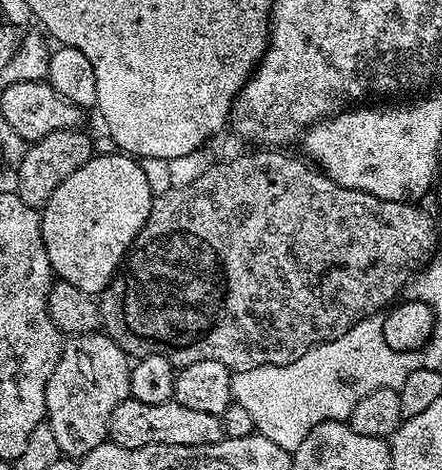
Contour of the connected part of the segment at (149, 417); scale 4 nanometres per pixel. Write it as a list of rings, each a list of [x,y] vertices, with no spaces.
[[[128,397],[113,409],[113,417],[109,417],[107,430],[110,442],[121,445],[125,449],[141,449],[145,445],[185,445],[200,447],[220,443],[225,438],[222,418],[213,413],[200,413],[198,409],[185,409],[185,405],[162,403],[161,405],[145,405],[145,401],[137,401]]]

